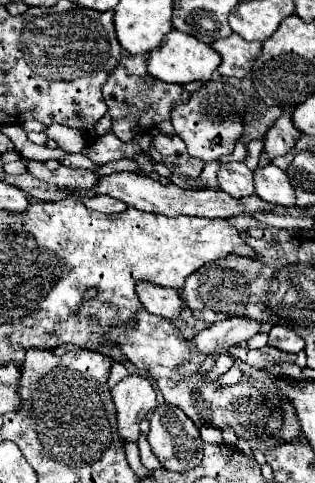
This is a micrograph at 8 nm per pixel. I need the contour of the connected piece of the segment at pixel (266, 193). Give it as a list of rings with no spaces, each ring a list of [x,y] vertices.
[[[268,163],[266,167],[258,167],[254,171],[254,187],[256,195],[272,205],[282,207],[294,207],[296,205],[296,193],[282,169]]]

